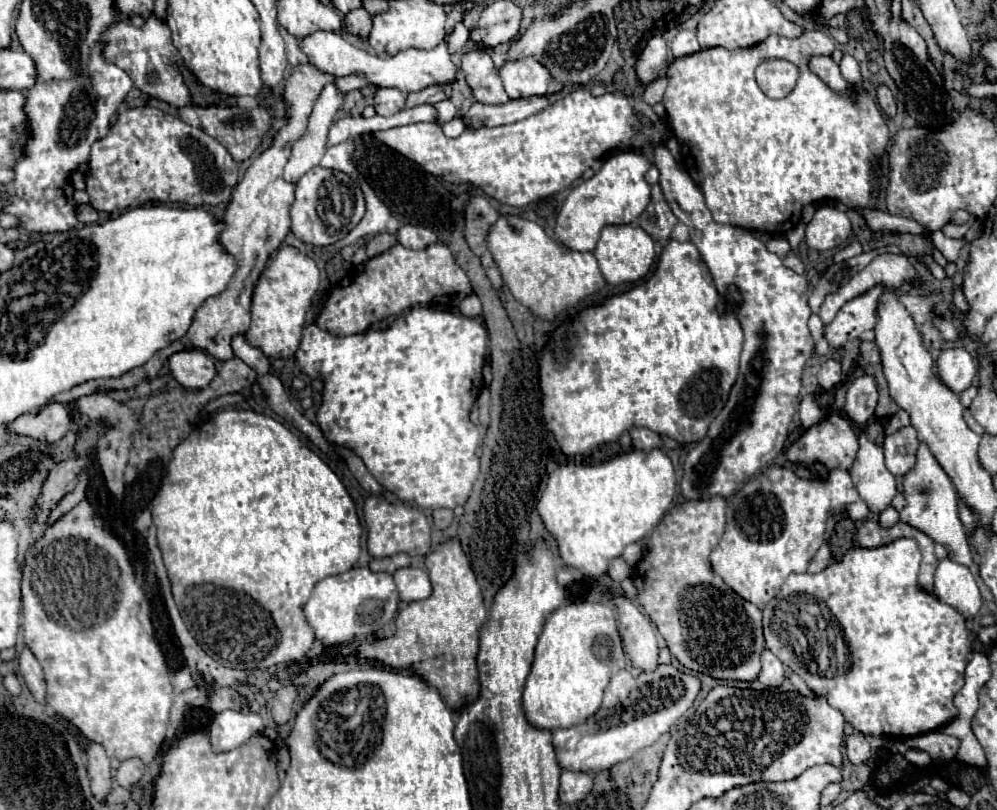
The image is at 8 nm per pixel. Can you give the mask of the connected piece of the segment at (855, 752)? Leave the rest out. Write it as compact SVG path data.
M849 735L845 739L845 751L847 751L847 757L851 763L855 765L861 765L861 763L867 763L871 759L871 745L869 741L865 739L865 735Z

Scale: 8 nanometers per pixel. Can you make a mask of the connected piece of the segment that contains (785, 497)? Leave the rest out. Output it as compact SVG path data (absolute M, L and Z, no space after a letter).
M771 465L761 479L745 483L745 487L735 493L727 503L727 525L719 545L711 551L713 571L745 601L755 603L763 609L781 589L787 575L805 573L811 557L823 545L825 523L833 511L847 513L849 519L859 521L869 515L865 501L859 497L851 483L851 475L845 469L829 471L825 481L819 479L799 479L787 465Z

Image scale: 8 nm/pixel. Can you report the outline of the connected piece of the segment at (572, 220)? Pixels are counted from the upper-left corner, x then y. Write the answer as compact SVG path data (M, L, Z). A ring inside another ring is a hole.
M633 151L613 153L603 167L587 181L579 183L567 195L555 223L557 243L571 251L593 251L599 233L605 225L631 225L649 205L649 183L645 181L645 173L651 163Z

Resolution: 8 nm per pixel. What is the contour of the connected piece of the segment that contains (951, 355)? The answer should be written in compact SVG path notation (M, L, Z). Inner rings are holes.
M945 349L937 359L937 379L953 393L965 391L977 375L977 361L963 349Z

